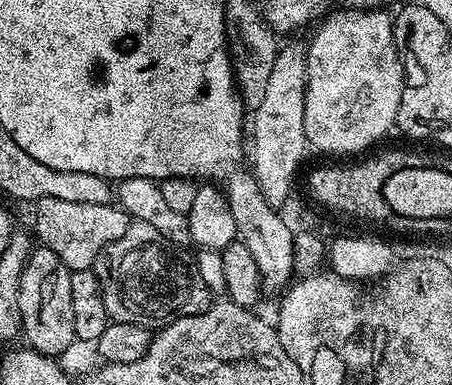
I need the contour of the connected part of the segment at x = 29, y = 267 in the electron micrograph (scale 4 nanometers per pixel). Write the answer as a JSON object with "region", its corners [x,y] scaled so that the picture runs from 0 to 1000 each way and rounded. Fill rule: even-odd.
{"region":[[[84,639],[55,681],[42,730],[42,813],[51,881],[91,922],[131,927],[166,888],[166,803],[157,795],[157,709],[113,647]]]}

